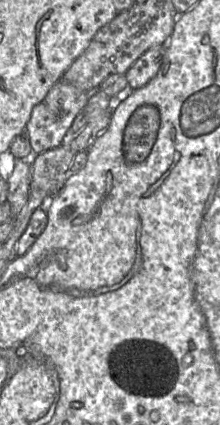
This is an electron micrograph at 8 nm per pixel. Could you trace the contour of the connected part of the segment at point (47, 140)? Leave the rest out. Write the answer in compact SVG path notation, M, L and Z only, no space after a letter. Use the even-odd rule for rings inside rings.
M61 79L52 86L45 98L33 107L25 127L33 155L59 147L69 138L72 122L76 115L85 108L90 94Z

